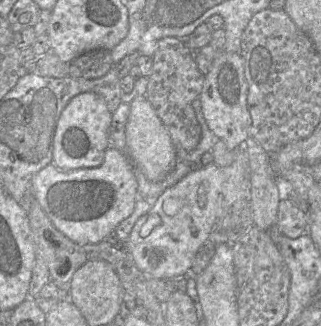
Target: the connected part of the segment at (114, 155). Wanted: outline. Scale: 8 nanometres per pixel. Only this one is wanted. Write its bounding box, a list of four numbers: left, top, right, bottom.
[32,146,138,244]

